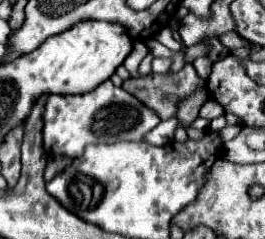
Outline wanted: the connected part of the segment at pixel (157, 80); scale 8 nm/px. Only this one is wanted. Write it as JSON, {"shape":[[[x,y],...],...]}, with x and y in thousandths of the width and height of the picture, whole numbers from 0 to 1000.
{"shape":[[[706,264],[668,305],[566,305],[555,322],[479,331],[460,368],[517,406],[540,439],[574,456],[608,502],[657,490],[675,414],[717,402],[747,364],[770,364],[766,339],[725,272]]]}

